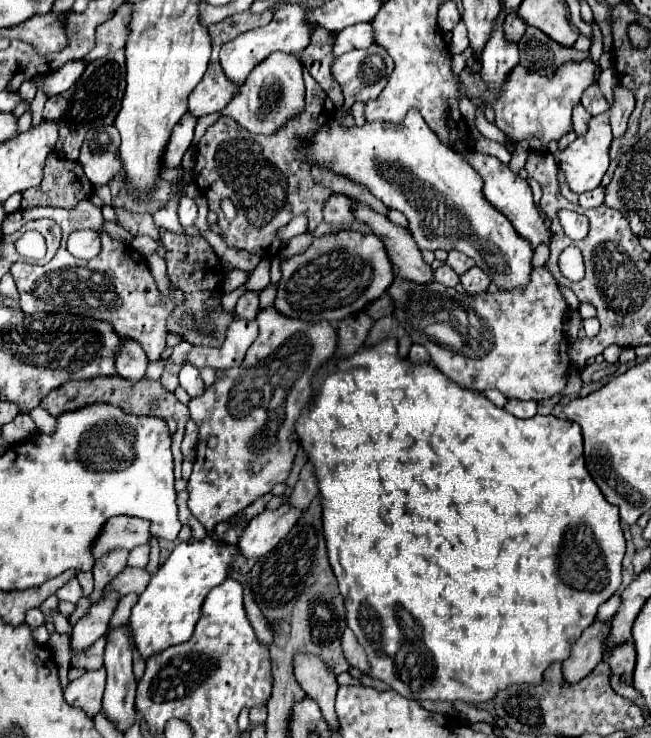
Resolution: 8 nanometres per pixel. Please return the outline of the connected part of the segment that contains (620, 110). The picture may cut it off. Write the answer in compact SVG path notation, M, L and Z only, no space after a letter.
M618 84L614 90L614 102L610 108L610 126L612 126L614 138L620 138L626 132L632 110L634 110L634 94Z

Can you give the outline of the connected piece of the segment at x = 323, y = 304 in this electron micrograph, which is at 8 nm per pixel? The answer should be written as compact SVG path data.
M338 232L314 238L302 252L282 262L282 280L274 300L276 312L306 322L344 320L360 312L368 302L380 298L394 282L394 266L386 256L384 244L362 232Z

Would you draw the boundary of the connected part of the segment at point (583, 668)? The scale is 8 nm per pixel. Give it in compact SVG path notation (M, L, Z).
M594 622L576 640L568 660L562 662L566 682L580 682L580 678L586 678L604 658L604 638L608 634L608 628L610 626L604 622Z

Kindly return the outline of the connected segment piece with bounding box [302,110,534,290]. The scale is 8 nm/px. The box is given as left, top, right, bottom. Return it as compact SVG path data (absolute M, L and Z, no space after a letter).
M408 110L400 126L386 122L372 122L372 124L364 124L362 128L358 126L342 128L336 122L328 122L314 134L310 144L304 146L302 152L312 164L328 166L336 174L348 176L350 180L370 188L370 192L378 200L382 200L388 208L400 210L406 216L410 234L420 250L434 252L442 248L446 252L450 250L464 252L466 256L474 258L476 266L482 268L490 276L490 280L502 290L528 284L532 270L530 260L534 254L532 246L522 236L516 234L516 230L512 228L512 224L504 214L500 214L490 202L486 202L480 174L476 174L476 170L472 170L468 162L460 158L460 154L448 150L448 146L444 146L444 142L436 138L436 134L428 128L428 124L418 114L418 110Z

